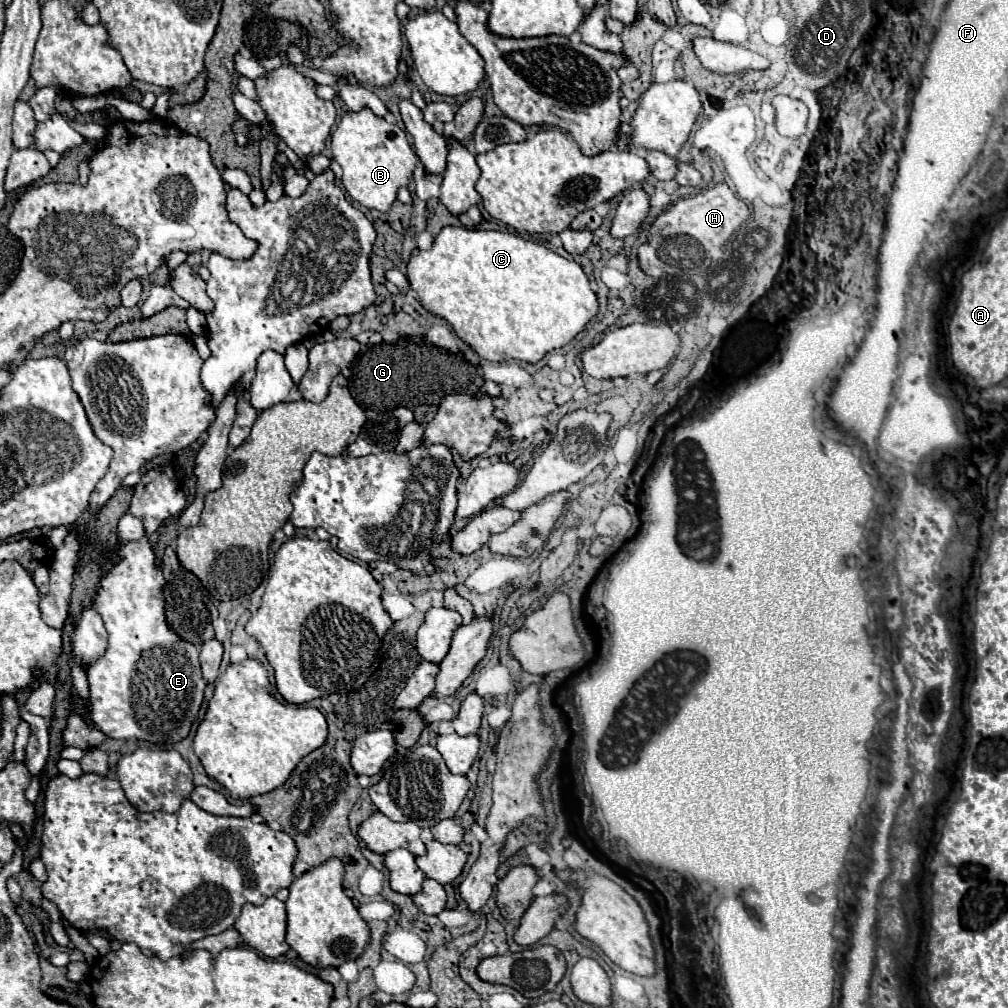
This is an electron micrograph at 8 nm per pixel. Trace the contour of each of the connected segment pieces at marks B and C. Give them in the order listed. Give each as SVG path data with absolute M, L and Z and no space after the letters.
M370 109L358 113L348 111L340 119L336 131L332 133L332 155L344 169L342 183L348 195L356 203L376 211L388 211L392 207L396 191L408 185L418 161L406 133L398 125L376 117Z
M444 227L432 249L416 251L410 257L408 279L422 305L446 319L456 335L488 361L518 359L536 363L548 351L570 343L598 313L598 297L576 261L564 259L544 245L526 241L509 231Z

